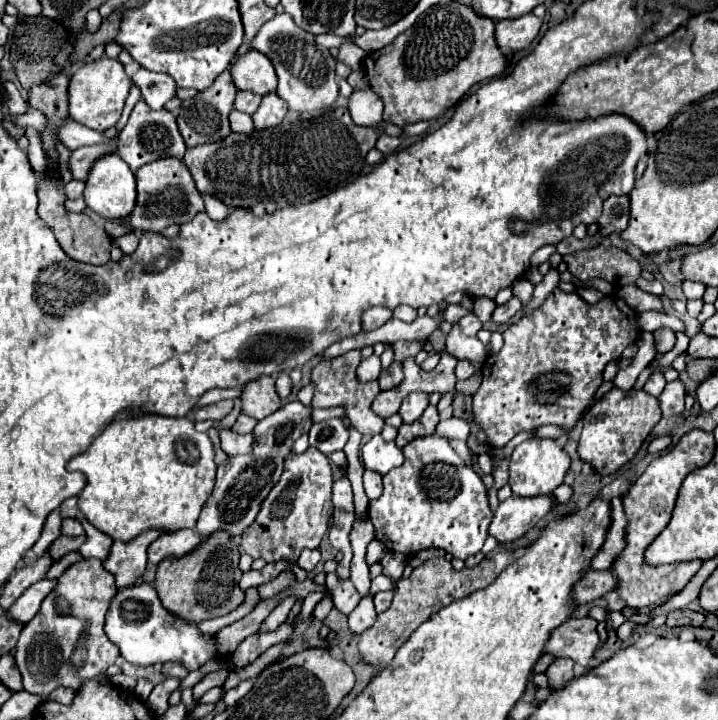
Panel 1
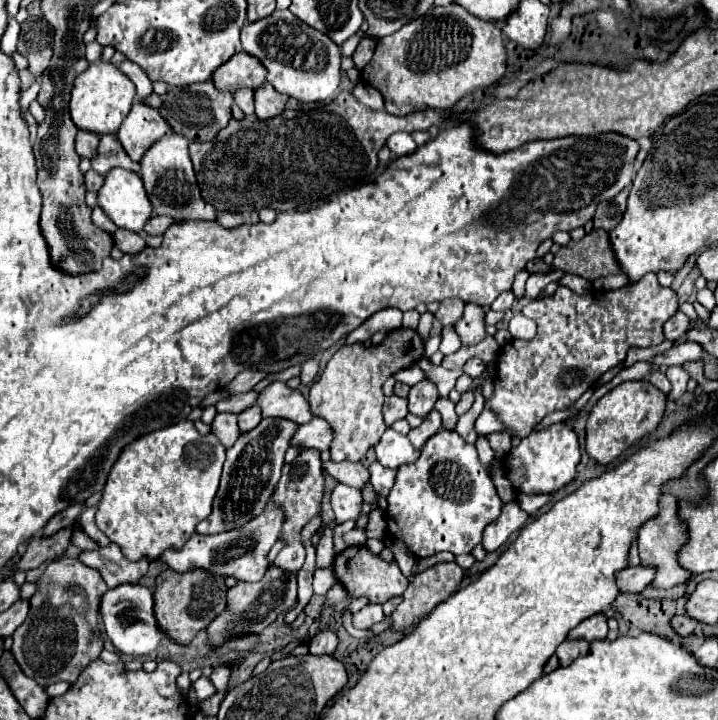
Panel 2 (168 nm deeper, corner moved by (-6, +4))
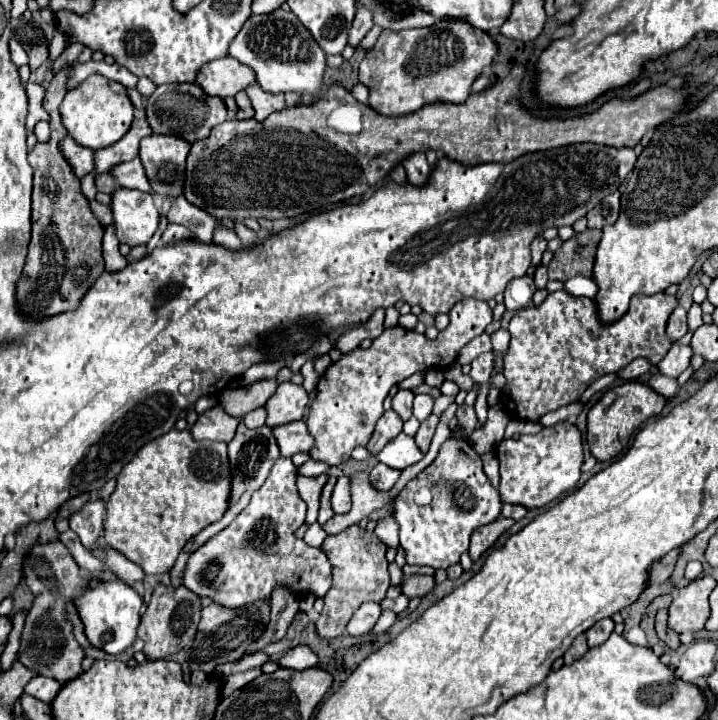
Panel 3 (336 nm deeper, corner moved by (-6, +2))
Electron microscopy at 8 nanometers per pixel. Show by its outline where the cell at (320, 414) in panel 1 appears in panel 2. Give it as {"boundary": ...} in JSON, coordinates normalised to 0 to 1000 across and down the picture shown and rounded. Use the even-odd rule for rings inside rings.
{"boundary":[[[379,531],[362,544],[359,561],[365,567],[365,581],[398,581],[412,589],[435,583],[432,564],[418,542],[407,542],[398,531]]]}

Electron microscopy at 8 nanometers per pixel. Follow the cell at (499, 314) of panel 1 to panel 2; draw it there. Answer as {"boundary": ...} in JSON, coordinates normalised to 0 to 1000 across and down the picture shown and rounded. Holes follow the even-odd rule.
{"boundary":[[[781,375],[772,378],[763,378],[763,381],[741,381],[733,392],[733,414],[741,417],[741,414],[749,414],[752,406],[766,394],[766,392],[774,392],[780,383],[786,383],[788,379]]]}

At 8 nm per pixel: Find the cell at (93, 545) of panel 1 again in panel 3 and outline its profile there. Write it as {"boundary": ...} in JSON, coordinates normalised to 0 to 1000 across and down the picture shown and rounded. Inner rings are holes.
{"boundary":[[[131,694],[114,703],[111,711],[100,714],[97,719],[97,733],[111,744],[111,753],[125,761],[128,756],[136,753],[139,739],[142,739],[142,725],[145,725],[145,697]]]}

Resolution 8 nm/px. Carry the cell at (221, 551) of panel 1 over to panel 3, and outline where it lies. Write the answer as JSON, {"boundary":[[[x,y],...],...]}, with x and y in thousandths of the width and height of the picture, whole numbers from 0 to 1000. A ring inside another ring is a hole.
{"boundary":[[[220,811],[214,817],[209,842],[198,853],[198,864],[192,869],[192,886],[203,892],[201,908],[206,917],[220,917],[228,911],[248,908],[259,894],[265,894],[276,878],[276,864],[279,864],[279,850],[281,850],[281,831],[270,822],[265,822],[259,814],[228,814]]]}

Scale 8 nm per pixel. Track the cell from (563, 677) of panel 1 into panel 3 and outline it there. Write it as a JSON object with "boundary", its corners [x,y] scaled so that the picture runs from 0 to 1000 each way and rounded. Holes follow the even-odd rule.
{"boundary":[[[813,881],[805,883],[805,886],[799,889],[799,894],[791,900],[791,906],[786,908],[786,922],[797,922],[797,919],[802,919],[802,917],[811,914],[819,903],[822,903],[822,900],[819,900],[819,894],[816,894],[816,883],[813,883]]]}

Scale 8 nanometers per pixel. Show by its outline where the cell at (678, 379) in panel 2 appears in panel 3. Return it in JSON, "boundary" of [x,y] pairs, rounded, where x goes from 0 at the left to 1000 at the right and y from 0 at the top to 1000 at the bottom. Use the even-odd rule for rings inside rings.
{"boundary":[[[939,478],[939,481],[930,486],[930,492],[925,494],[925,500],[916,506],[916,514],[919,514],[919,519],[942,528],[942,525],[961,508],[961,497],[964,497],[961,481]]]}

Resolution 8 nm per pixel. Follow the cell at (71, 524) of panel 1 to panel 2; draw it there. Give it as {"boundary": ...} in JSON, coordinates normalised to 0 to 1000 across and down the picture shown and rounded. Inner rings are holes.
{"boundary":[[[106,731],[106,736],[103,736],[100,756],[103,756],[103,758],[109,758],[111,764],[136,764],[136,761],[139,761],[128,747],[123,747],[120,742],[114,742],[114,736],[111,736],[109,731]]]}

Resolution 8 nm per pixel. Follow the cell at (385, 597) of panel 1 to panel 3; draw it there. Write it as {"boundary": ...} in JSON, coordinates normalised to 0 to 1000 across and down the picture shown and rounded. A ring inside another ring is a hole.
{"boundary":[[[557,825],[552,833],[532,833],[529,842],[532,842],[532,847],[546,847],[549,853],[557,853],[560,847],[565,847],[568,831],[563,825]]]}

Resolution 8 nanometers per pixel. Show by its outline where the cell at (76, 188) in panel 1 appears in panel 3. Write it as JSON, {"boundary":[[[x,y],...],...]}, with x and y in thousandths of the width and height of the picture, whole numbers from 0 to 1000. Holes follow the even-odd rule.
{"boundary":[[[142,239],[142,242],[136,242],[134,244],[134,261],[136,261],[136,267],[159,267],[159,261],[164,261],[164,256],[162,256],[162,250],[159,250],[159,244],[153,244],[150,239]]]}

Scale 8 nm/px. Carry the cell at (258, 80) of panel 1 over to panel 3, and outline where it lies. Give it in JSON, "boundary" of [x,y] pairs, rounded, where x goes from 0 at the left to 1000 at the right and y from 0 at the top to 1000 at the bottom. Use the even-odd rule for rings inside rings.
{"boundary":[[[312,78],[292,89],[284,89],[273,117],[281,119],[290,133],[320,136],[329,133],[334,125],[357,117],[357,103],[329,81]]]}

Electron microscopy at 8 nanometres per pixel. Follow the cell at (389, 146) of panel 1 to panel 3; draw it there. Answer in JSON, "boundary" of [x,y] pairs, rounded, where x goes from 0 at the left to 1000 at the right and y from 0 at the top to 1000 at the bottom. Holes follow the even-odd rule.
{"boundary":[[[574,211],[568,214],[563,222],[560,222],[560,231],[565,233],[565,242],[568,242],[568,250],[574,256],[591,256],[596,242],[599,242],[599,231],[591,219],[591,211]]]}

